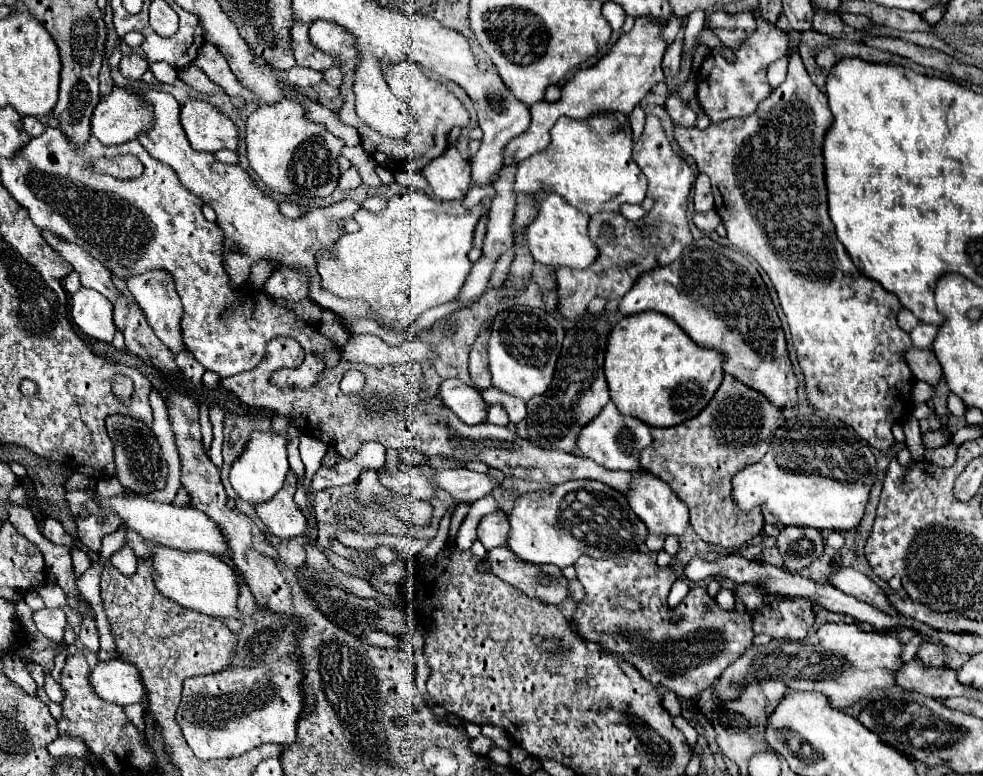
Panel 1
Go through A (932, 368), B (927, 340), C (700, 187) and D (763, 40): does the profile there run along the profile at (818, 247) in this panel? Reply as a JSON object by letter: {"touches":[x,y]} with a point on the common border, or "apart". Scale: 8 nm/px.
{"A":{"touches":[909,364]},"B":{"touches":[911,339]},"C":{"touches":[710,186]},"D":{"touches":[744,115]}}

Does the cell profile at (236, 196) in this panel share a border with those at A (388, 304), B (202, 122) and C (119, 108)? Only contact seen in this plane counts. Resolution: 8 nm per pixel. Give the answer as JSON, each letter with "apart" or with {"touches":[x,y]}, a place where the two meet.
{"A":{"touches":[332,291]},"B":{"touches":[186,136]},"C":{"touches":[153,113]}}

